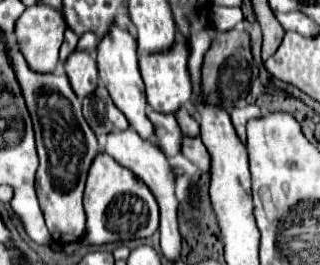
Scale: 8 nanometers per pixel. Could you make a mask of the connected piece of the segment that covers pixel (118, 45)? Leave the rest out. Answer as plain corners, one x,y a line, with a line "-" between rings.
116,21
110,25
110,29
104,33
96,47
96,63
102,83
106,85
110,97
122,109
122,113
128,117
130,125
138,131
142,139
148,139
148,135
154,135
154,127
146,117
146,95
144,95
144,81
138,71
138,55
136,55
136,39
130,31
120,27

